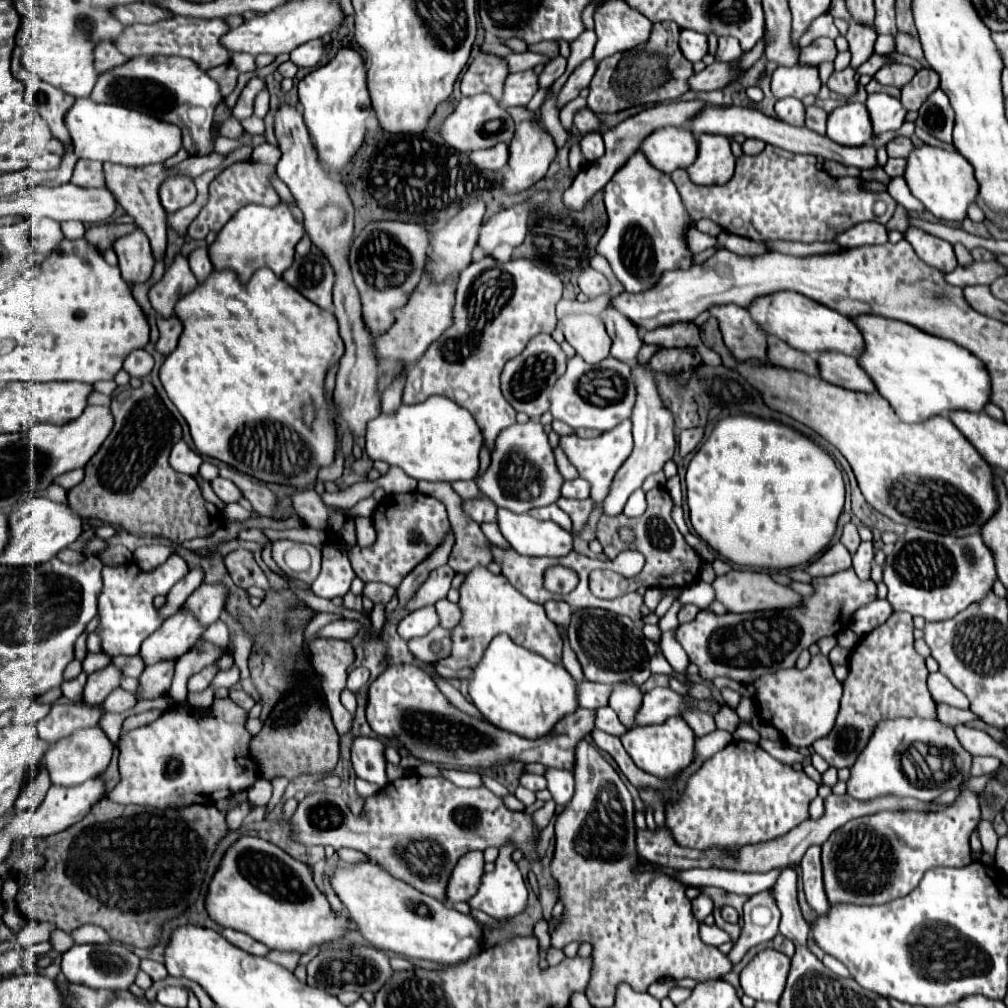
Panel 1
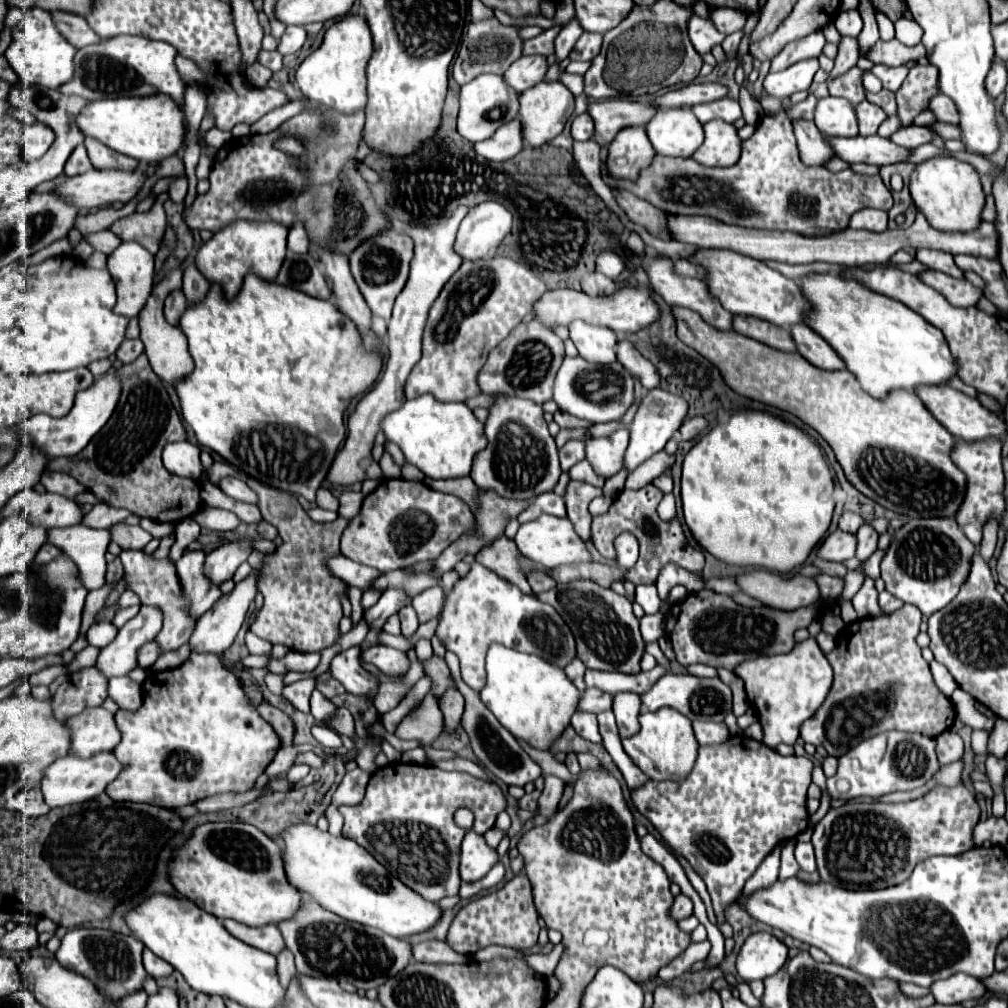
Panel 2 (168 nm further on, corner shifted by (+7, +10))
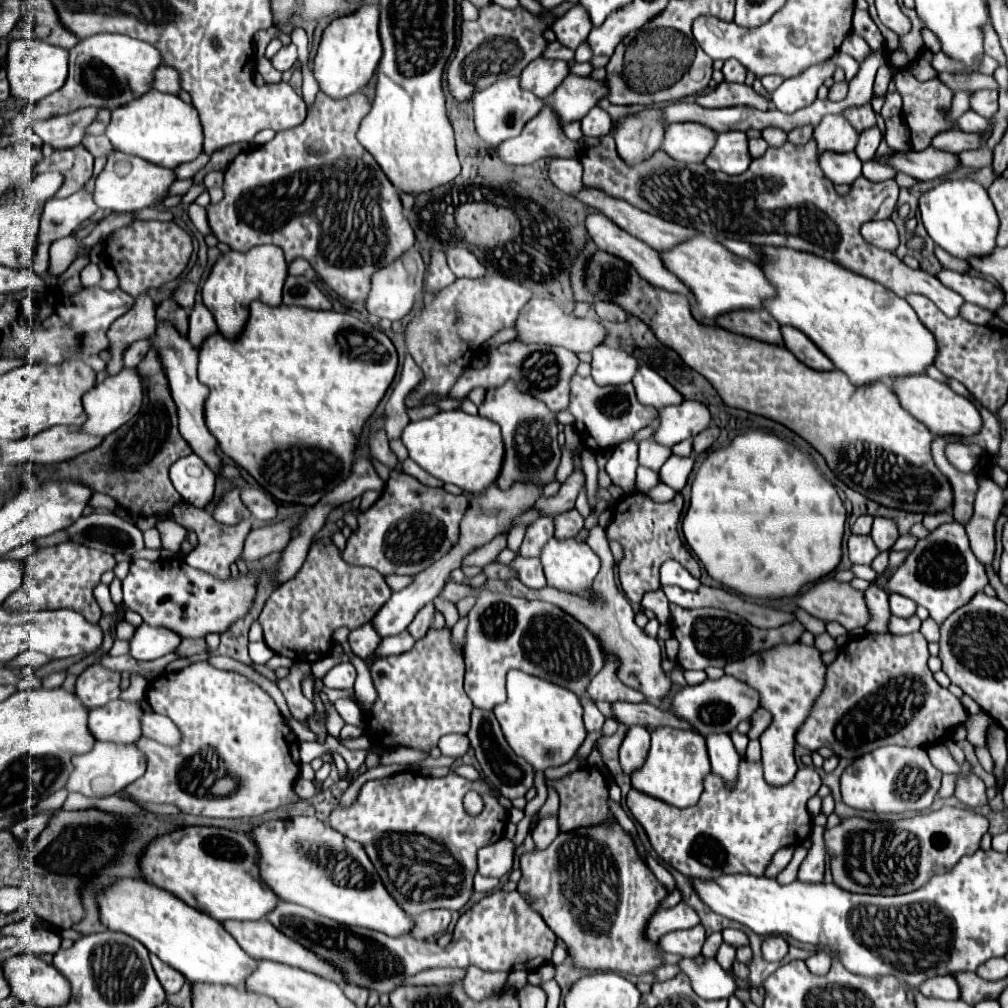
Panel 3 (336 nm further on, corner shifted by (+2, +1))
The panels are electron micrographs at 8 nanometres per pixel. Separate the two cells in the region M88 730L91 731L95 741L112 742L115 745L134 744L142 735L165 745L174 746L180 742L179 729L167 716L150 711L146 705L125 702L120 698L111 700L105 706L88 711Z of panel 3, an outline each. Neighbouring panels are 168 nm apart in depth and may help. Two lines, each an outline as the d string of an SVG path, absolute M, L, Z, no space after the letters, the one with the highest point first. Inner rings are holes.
M116 698L105 706L88 711L88 730L92 738L115 745L134 744L142 736L142 707L143 704Z
M143 705L140 711L140 726L142 735L157 740L165 745L174 746L180 742L180 732L167 716L150 711Z

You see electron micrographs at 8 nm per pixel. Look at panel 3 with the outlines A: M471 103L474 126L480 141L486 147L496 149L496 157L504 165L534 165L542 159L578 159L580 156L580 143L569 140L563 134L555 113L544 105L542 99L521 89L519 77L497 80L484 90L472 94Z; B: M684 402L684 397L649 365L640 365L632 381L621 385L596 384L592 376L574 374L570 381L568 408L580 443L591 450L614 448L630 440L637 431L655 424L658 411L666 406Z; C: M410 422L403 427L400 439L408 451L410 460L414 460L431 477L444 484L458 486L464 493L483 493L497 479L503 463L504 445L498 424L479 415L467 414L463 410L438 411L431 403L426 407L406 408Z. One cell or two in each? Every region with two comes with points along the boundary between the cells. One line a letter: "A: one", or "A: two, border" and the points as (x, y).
A: two, border (543, 104), (517, 135), (509, 137), (496, 149)
B: two, border (632, 381), (636, 397), (643, 404), (652, 405), (658, 410)
C: two, border (437, 411), (427, 417), (410, 421)

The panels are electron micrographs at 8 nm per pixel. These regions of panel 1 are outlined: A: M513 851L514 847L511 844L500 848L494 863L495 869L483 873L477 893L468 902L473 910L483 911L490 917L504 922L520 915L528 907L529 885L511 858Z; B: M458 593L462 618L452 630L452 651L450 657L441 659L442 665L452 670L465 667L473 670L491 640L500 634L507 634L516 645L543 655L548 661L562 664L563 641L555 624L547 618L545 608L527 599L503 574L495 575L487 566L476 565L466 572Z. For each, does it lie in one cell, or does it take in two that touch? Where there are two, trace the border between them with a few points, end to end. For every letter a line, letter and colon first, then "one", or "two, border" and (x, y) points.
A: one
B: one

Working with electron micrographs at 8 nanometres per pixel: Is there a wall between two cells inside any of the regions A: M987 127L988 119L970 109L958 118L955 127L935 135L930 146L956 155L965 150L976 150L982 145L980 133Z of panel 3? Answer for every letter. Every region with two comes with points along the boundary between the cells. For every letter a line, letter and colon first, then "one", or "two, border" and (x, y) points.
A: two, border (955, 126), (964, 131), (979, 133)

